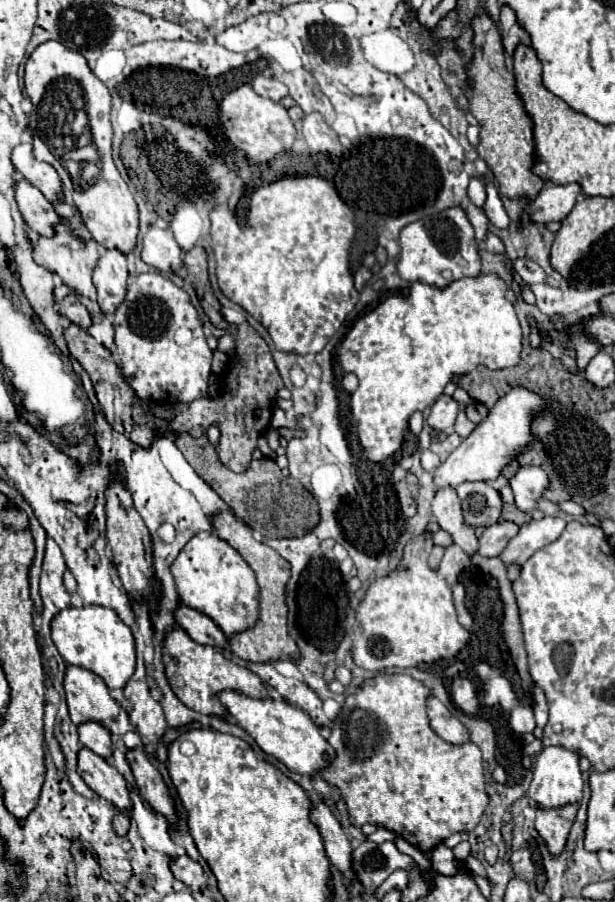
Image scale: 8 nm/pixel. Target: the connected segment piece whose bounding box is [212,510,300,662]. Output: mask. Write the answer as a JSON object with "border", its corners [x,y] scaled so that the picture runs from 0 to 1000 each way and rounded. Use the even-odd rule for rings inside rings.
{"border":[[[354,565],[345,572],[345,590],[358,599],[367,599],[380,610],[387,610],[387,614],[403,623],[403,627],[410,627],[410,632],[416,636],[416,645],[423,650],[423,663],[420,663],[423,665],[423,683],[413,694],[371,707],[374,723],[380,723],[384,727],[390,727],[393,732],[403,732],[403,734],[439,734],[439,732],[472,732],[475,734],[475,732],[481,732],[488,727],[485,716],[465,701],[468,674],[462,667],[462,650],[472,641],[468,623],[439,605],[416,601],[410,596],[410,592],[403,590],[403,585],[397,581],[390,581],[374,565]]]}

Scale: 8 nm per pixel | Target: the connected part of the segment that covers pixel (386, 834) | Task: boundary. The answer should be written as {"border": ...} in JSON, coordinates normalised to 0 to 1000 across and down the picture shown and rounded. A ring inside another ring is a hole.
{"border":[[[615,918],[608,924],[597,927],[597,930],[610,933],[611,936],[620,936],[626,932],[641,932],[647,928],[641,922],[628,920],[626,918]]]}

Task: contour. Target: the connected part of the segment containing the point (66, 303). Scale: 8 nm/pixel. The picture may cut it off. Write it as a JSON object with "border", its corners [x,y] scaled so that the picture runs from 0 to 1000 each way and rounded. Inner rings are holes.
{"border":[[[107,328],[107,330],[98,335],[98,348],[107,350],[114,357],[120,357],[120,359],[130,361],[130,364],[143,364],[143,361],[150,359],[143,344],[140,344],[140,341],[127,335],[127,330],[120,330],[120,328]]]}

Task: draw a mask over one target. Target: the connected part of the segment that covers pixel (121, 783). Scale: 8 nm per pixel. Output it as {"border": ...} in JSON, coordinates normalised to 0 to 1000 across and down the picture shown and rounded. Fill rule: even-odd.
{"border":[[[133,829],[127,834],[127,854],[137,867],[166,885],[179,887],[195,898],[211,898],[211,882],[205,874],[205,865],[198,858],[179,849],[169,840],[153,836],[143,829]]]}

